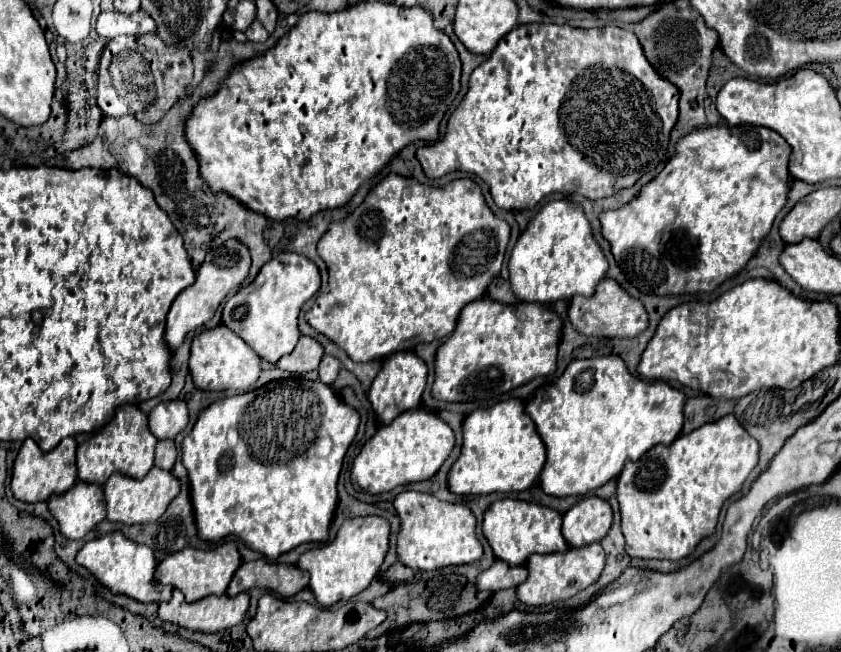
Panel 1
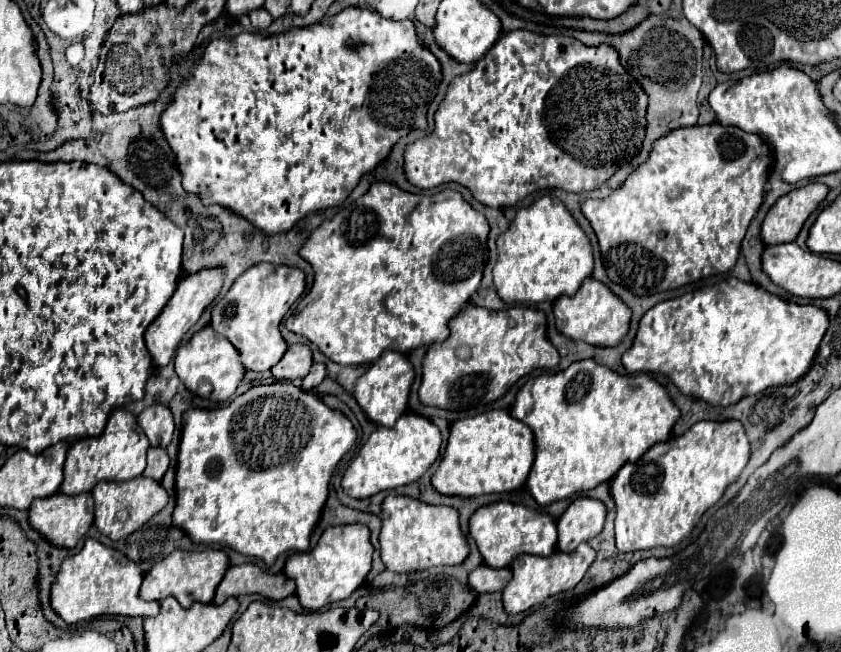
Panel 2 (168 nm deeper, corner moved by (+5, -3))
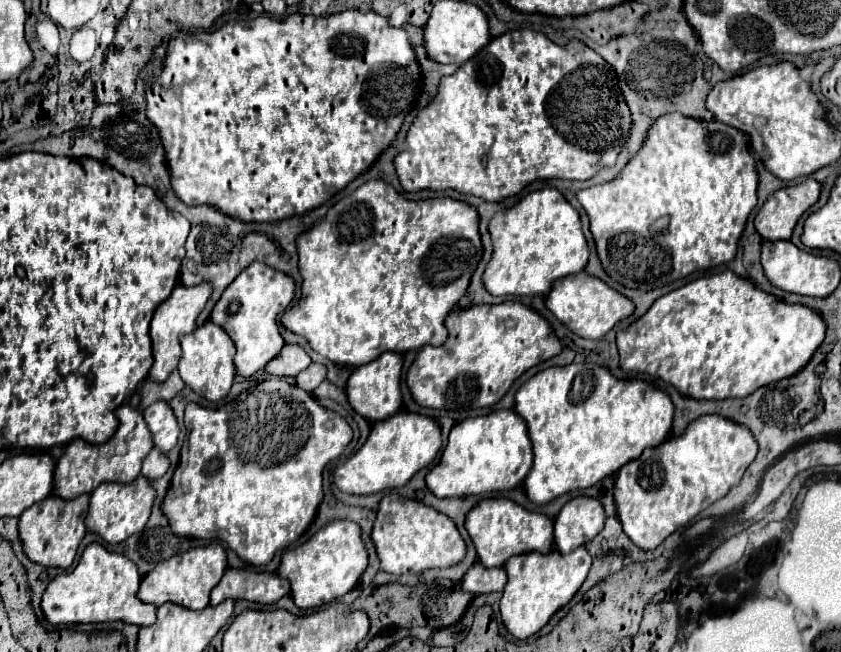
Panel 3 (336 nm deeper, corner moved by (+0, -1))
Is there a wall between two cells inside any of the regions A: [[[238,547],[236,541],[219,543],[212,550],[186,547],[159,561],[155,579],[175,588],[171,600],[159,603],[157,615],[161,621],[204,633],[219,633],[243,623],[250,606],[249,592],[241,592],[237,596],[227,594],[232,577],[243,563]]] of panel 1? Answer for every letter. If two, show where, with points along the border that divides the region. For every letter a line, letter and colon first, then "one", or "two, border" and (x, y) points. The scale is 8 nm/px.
A: two, border (175, 589), (179, 589), (183, 593), (184, 598), (189, 602), (211, 594), (226, 594)

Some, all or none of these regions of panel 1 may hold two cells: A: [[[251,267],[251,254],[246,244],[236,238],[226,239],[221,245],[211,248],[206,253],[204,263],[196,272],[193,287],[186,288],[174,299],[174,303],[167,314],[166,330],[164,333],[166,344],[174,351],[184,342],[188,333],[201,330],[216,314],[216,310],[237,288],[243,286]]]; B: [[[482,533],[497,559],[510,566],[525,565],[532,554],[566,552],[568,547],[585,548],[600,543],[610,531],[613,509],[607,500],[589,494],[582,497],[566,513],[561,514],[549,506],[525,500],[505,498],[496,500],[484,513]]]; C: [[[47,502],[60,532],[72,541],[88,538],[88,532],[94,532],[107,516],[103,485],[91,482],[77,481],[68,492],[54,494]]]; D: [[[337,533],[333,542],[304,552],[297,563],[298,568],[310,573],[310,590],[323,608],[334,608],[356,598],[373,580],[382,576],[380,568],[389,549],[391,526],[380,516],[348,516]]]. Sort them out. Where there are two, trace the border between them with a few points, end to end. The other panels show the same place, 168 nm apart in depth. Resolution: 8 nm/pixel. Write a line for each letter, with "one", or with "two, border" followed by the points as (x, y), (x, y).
A: one
B: two, border (563, 514), (560, 531), (569, 546)
C: one
D: one

